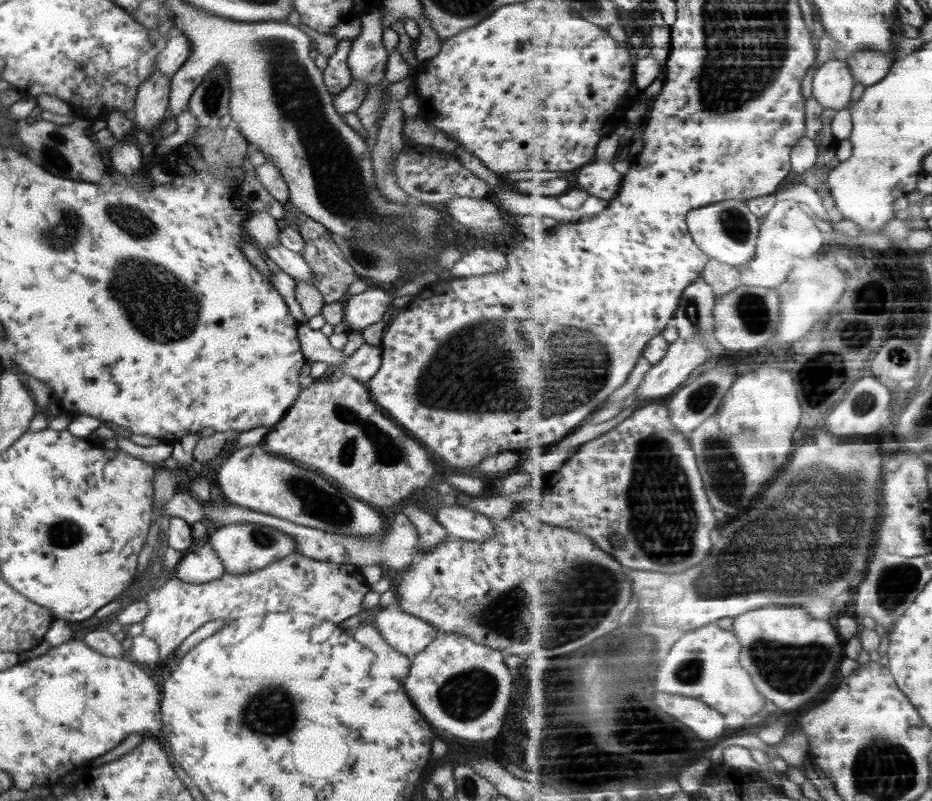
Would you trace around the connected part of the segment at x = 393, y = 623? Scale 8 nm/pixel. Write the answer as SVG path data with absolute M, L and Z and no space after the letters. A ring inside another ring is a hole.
M396 604L388 605L376 614L374 626L384 640L400 654L404 654L408 660L424 650L438 635L438 630L428 622L405 613Z

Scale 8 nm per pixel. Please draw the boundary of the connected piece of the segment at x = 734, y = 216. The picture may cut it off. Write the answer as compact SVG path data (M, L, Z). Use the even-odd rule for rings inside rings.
M745 199L704 205L689 215L688 222L690 234L694 236L696 244L711 259L718 258L720 262L726 262L730 266L744 266L754 261L759 253L759 238L763 224Z

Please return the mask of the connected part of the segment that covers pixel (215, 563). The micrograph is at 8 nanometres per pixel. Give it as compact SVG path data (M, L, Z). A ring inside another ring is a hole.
M207 541L201 542L200 546L192 545L192 548L180 559L174 576L189 584L204 584L217 580L225 573L224 562Z

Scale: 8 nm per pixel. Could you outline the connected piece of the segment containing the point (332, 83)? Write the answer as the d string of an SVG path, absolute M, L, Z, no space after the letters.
M340 40L336 52L329 58L328 65L323 70L324 85L333 97L352 82L352 71L347 61L352 42L352 40Z

